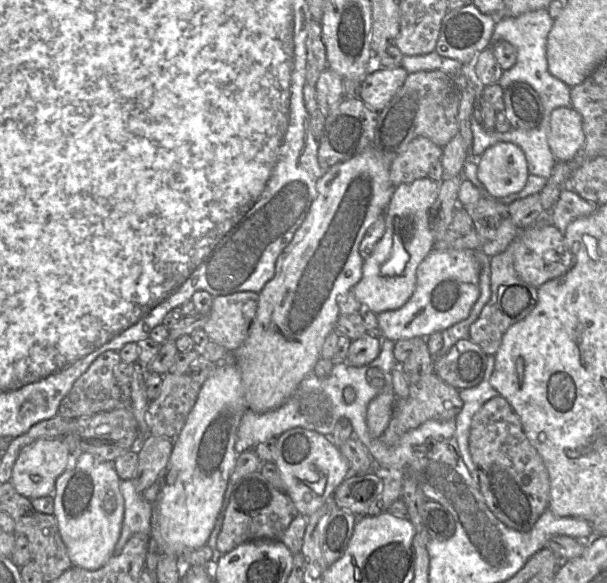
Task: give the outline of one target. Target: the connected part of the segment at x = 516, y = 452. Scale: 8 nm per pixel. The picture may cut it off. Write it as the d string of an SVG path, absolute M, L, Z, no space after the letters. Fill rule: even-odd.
M496 395L474 415L468 445L483 498L495 516L509 527L528 531L548 510L550 481L545 464L527 438L509 402Z

